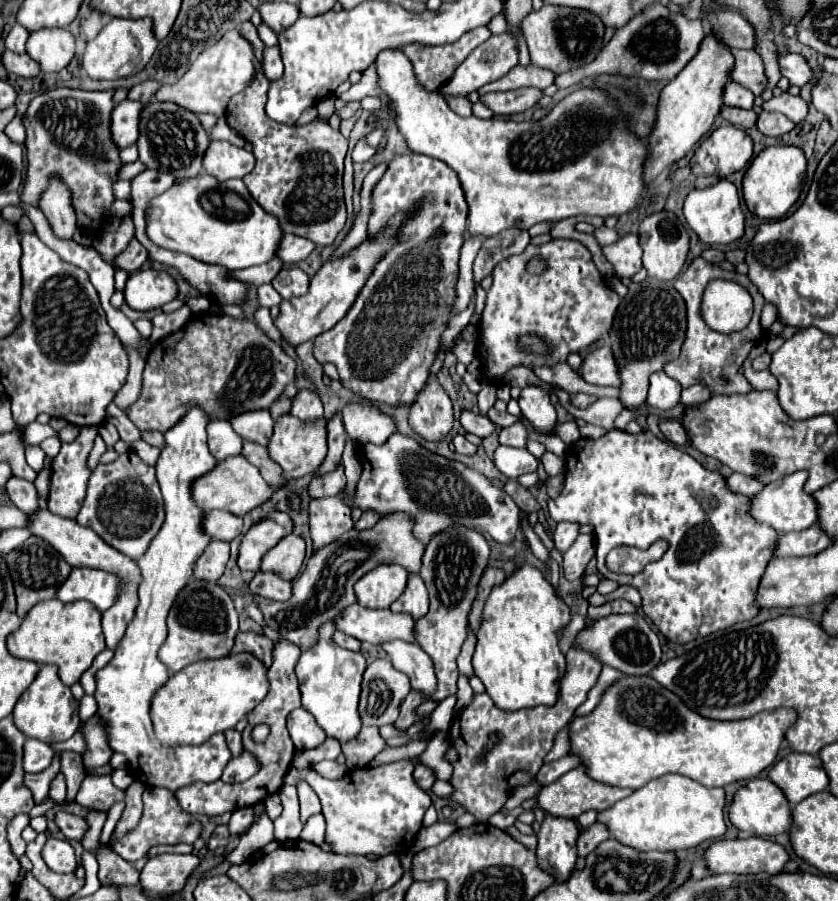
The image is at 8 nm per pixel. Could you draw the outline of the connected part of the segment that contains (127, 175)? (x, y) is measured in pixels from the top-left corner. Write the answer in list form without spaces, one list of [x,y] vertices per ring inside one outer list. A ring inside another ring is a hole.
[[[135,161],[135,163],[127,163],[125,167],[123,167],[123,171],[119,173],[119,177],[121,179],[133,179],[133,177],[137,177],[139,173],[143,173],[147,167],[143,167],[143,163],[141,161]]]

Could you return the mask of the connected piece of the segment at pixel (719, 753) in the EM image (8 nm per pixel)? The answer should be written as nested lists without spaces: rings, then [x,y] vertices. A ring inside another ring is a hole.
[[[623,677],[613,687],[607,689],[597,709],[587,717],[577,717],[571,721],[571,753],[577,753],[587,767],[587,773],[603,783],[615,787],[639,789],[653,779],[667,773],[681,773],[705,787],[725,787],[735,781],[753,779],[763,769],[775,763],[785,731],[797,721],[795,709],[775,709],[763,711],[755,717],[741,721],[713,721],[695,711],[691,711],[675,693],[659,685],[651,677]]]

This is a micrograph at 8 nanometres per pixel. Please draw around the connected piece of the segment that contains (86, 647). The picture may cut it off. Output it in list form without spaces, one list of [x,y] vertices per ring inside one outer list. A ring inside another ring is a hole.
[[[49,599],[37,603],[23,619],[21,627],[7,637],[7,649],[17,659],[27,659],[35,663],[53,663],[59,667],[59,679],[65,685],[79,681],[83,671],[87,671],[93,659],[105,649],[105,637],[101,631],[101,613],[87,601],[61,603],[59,599]]]

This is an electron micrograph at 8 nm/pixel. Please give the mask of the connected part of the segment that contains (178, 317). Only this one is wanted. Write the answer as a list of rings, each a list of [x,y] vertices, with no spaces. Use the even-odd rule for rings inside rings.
[[[183,305],[175,313],[157,313],[153,319],[151,341],[159,341],[159,339],[165,339],[167,335],[175,333],[185,325],[191,315],[192,312],[187,305]]]

